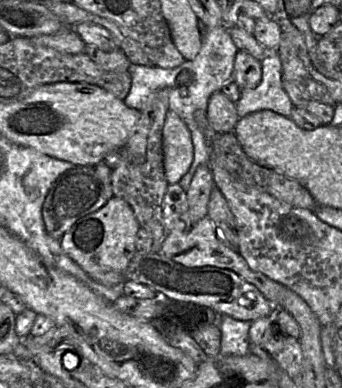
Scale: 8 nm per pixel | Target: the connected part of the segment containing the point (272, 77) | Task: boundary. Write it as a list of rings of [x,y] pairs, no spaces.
[[[268,52],[261,61],[262,79],[252,89],[242,89],[236,102],[239,119],[261,110],[289,117],[294,105],[282,86],[282,63],[276,52]]]

